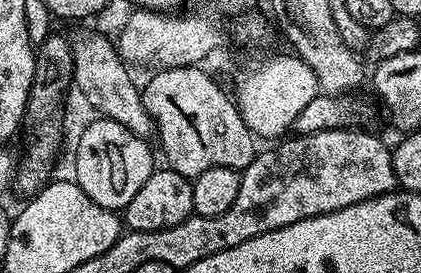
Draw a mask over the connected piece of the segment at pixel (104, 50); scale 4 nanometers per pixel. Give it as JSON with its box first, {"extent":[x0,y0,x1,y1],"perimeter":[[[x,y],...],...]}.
{"extent":[72,35,154,140],"perimeter":[[[80,35],[72,39],[72,56],[74,57],[74,73],[72,74],[72,82],[75,90],[80,90],[80,95],[96,110],[97,116],[109,119],[110,121],[118,121],[118,125],[126,125],[126,129],[130,129],[130,133],[134,133],[139,139],[151,140],[154,135],[154,124],[150,113],[146,113],[146,109],[142,105],[142,97],[140,96],[141,88],[136,87],[136,83],[132,80],[129,64],[120,58],[120,52],[117,44],[112,43],[104,35]]]}

